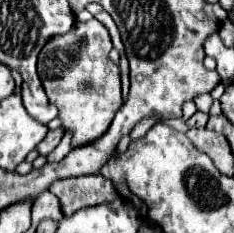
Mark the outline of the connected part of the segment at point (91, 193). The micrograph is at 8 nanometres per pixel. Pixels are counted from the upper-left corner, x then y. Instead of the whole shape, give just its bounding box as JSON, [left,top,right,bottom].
[49,175,119,215]

